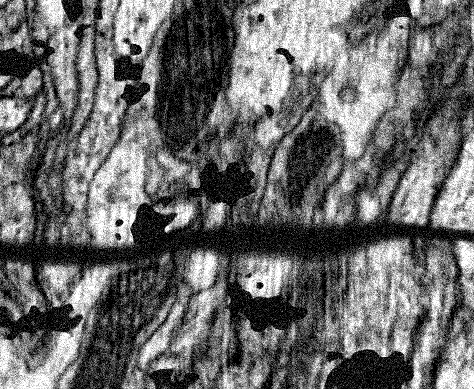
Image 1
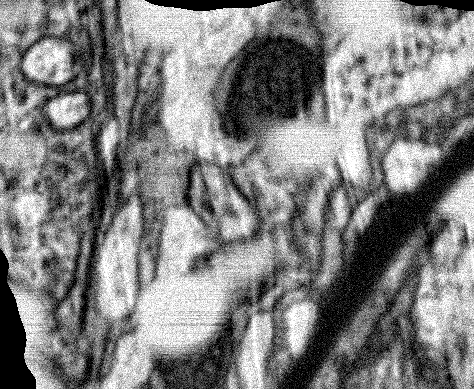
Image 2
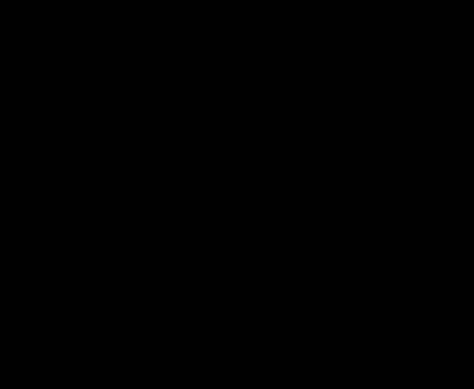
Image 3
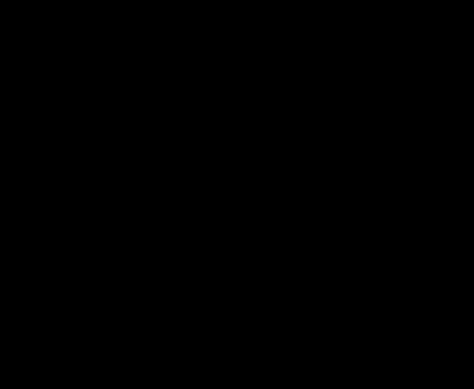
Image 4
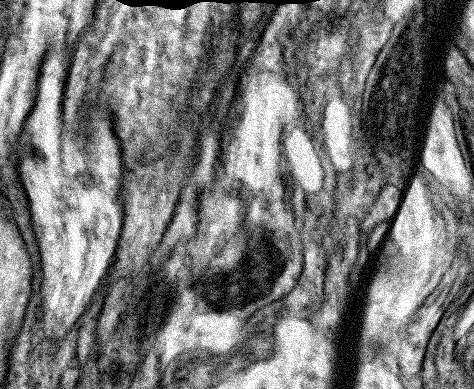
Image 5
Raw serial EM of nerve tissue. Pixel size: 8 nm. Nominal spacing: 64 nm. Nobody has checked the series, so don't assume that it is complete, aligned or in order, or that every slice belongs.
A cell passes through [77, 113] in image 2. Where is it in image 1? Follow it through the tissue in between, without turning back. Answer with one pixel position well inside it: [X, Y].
[4, 115]

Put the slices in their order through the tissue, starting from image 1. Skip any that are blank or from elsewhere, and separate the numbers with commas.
1, 5, 2

